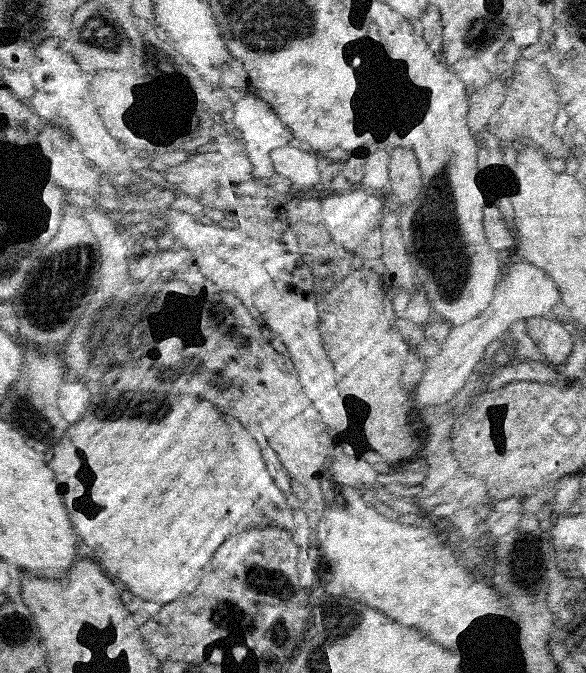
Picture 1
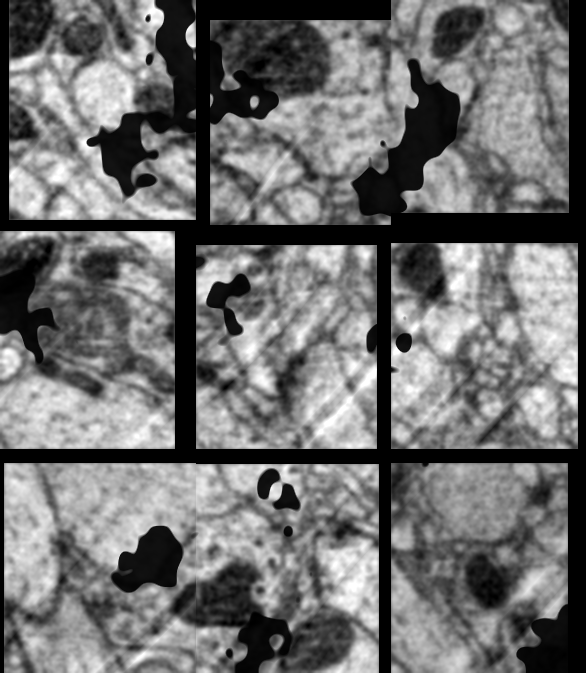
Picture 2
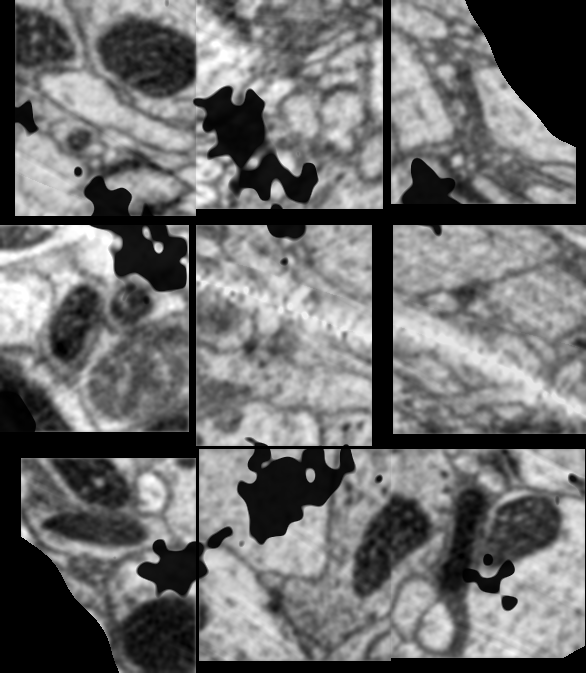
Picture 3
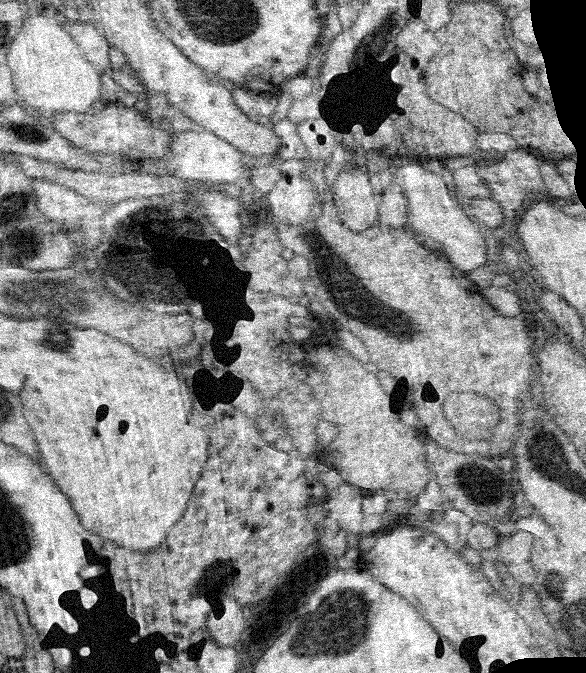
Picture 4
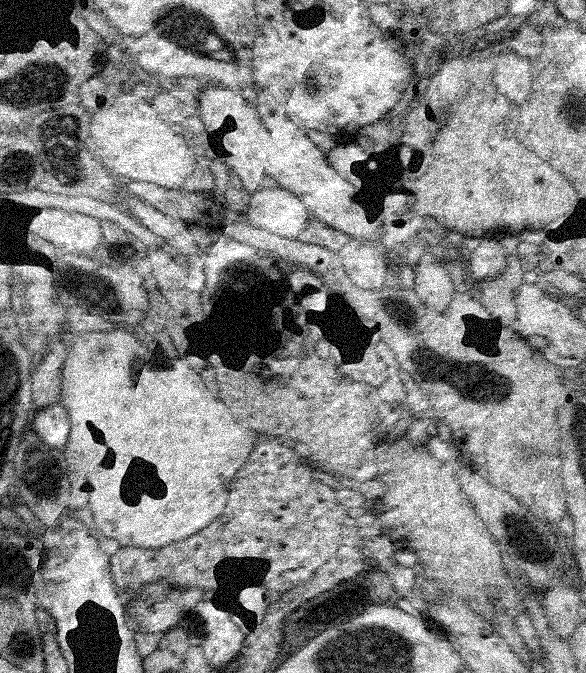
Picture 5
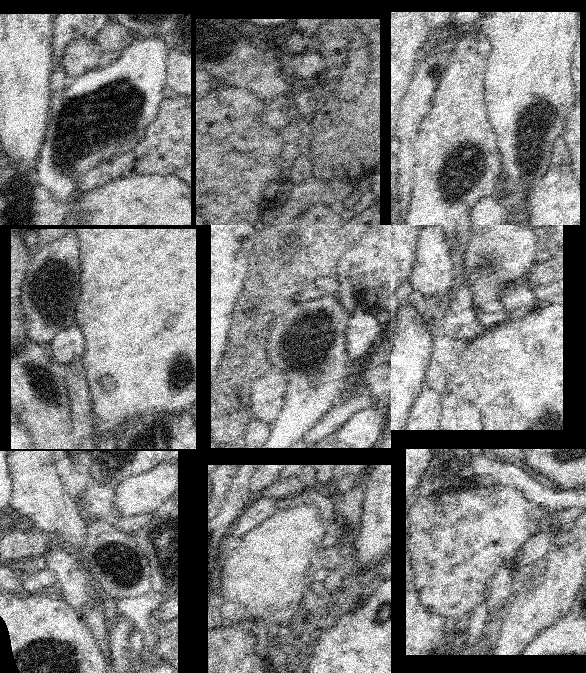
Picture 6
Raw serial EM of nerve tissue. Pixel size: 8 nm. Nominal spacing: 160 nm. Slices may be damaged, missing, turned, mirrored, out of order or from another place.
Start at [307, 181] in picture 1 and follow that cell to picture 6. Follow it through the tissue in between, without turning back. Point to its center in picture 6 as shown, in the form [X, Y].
[355, 437]

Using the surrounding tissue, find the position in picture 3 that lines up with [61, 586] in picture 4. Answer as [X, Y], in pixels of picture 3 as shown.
[246, 628]

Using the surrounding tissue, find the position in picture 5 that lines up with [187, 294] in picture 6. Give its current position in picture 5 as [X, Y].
[174, 406]

